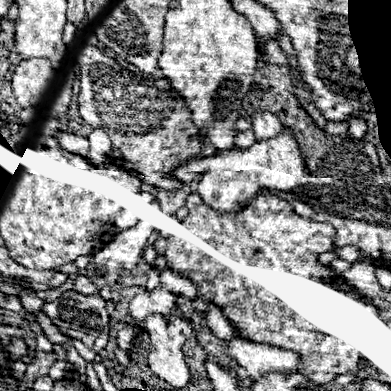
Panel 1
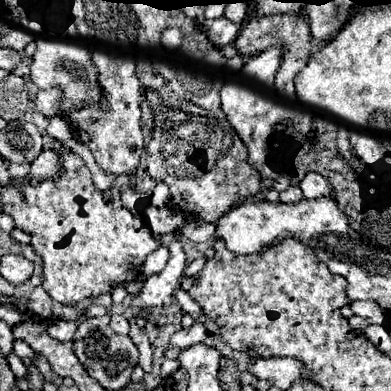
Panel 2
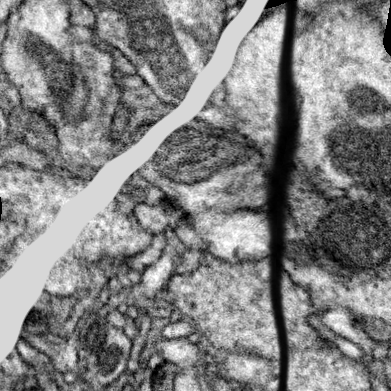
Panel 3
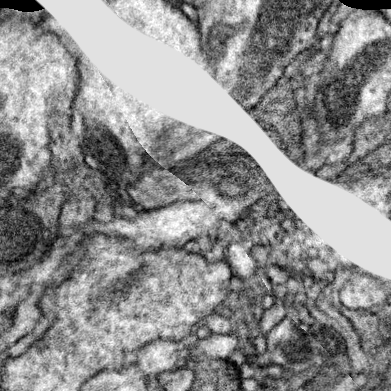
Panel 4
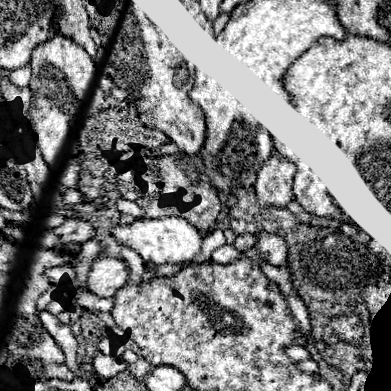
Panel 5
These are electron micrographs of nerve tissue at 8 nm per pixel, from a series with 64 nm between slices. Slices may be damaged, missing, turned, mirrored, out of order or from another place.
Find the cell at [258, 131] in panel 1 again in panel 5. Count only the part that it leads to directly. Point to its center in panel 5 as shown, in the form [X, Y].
[271, 248]

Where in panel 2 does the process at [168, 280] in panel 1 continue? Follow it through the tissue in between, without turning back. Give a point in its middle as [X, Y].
[185, 301]

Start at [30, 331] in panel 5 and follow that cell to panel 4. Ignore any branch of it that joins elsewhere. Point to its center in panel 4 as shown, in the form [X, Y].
[298, 343]

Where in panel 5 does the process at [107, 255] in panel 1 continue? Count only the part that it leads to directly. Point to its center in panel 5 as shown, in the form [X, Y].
[108, 275]

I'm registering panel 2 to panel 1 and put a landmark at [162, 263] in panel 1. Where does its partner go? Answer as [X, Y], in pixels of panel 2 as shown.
[199, 299]

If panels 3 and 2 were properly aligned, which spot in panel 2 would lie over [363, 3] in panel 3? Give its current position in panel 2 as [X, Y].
[387, 28]

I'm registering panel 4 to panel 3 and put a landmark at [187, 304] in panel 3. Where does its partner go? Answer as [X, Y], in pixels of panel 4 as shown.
[209, 294]

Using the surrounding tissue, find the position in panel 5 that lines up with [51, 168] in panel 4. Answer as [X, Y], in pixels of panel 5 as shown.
[293, 191]

